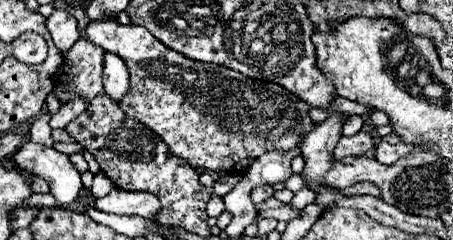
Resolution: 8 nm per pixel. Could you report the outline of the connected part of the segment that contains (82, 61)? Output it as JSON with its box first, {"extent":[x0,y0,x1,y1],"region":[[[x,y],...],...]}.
{"extent":[55,38,103,102],"region":[[[85,38],[69,50],[63,66],[55,74],[55,94],[61,102],[69,102],[75,96],[93,100],[103,92],[103,54],[103,48]]]}

